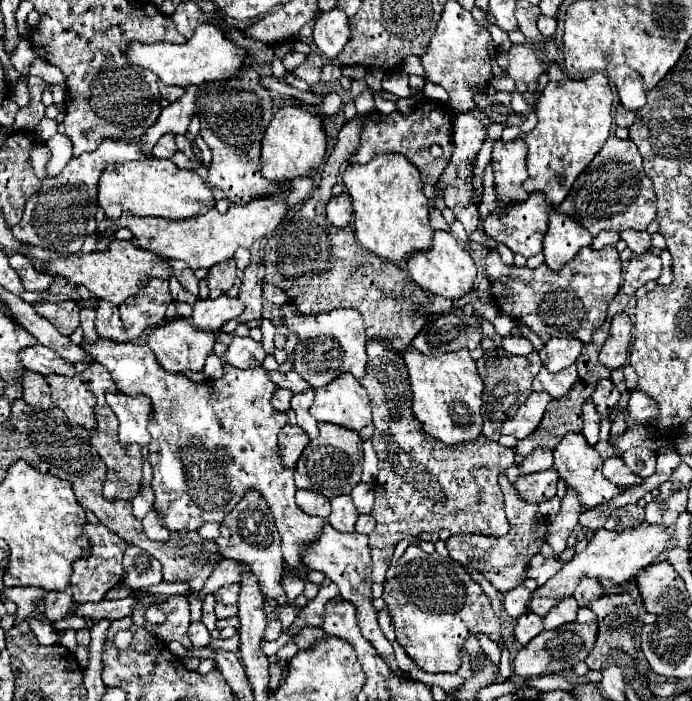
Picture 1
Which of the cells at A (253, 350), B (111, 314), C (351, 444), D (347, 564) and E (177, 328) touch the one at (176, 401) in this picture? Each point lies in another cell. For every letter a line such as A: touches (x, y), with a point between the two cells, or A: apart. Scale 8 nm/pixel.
A: touches (241, 368)
B: touches (119, 342)
C: touches (294, 478)
D: touches (309, 544)
E: touches (159, 362)

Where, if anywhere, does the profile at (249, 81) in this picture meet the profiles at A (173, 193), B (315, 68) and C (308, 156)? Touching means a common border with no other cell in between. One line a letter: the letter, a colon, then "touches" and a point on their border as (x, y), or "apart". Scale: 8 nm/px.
A: touches (208, 182)
B: apart
C: touches (260, 154)

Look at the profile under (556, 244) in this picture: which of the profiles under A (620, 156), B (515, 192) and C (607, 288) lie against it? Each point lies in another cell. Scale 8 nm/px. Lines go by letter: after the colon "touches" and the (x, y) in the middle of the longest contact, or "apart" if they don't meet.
A: touches (574, 220)
B: apart
C: touches (566, 263)

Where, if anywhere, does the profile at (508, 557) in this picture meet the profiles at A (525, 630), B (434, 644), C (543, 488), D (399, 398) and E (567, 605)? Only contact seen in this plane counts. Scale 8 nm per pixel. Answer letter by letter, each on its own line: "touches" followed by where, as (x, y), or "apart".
A: apart
B: touches (457, 562)
C: touches (521, 497)
D: touches (504, 512)
E: apart

